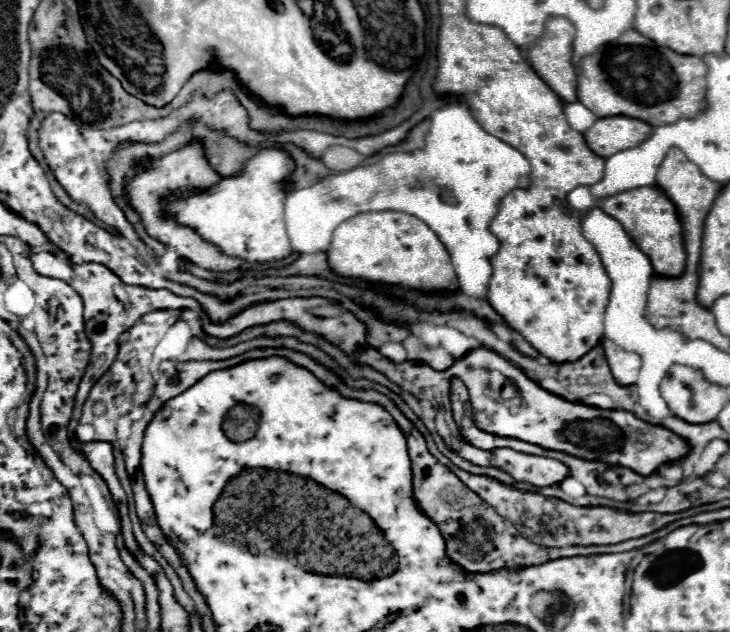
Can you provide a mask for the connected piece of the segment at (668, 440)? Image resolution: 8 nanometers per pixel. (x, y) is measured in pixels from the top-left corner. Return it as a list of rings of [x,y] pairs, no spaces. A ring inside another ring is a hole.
[[[486,350],[486,370],[490,374],[488,382],[484,382],[484,388],[488,386],[489,389],[494,388],[493,390],[499,392],[505,384],[510,383],[516,387],[520,398],[504,400],[498,396],[497,402],[482,402],[482,390],[468,390],[474,408],[474,422],[484,432],[518,438],[530,444],[538,444],[542,448],[568,452],[580,458],[620,464],[642,476],[650,476],[658,472],[662,464],[676,462],[690,452],[688,442],[684,442],[684,438],[680,438],[672,430],[648,424],[626,410],[602,410],[586,404],[576,406],[580,402],[566,402],[555,394],[546,392],[506,358],[498,353],[492,354],[492,350]],[[501,409],[510,411],[503,414],[507,415],[506,420],[501,418]]]

